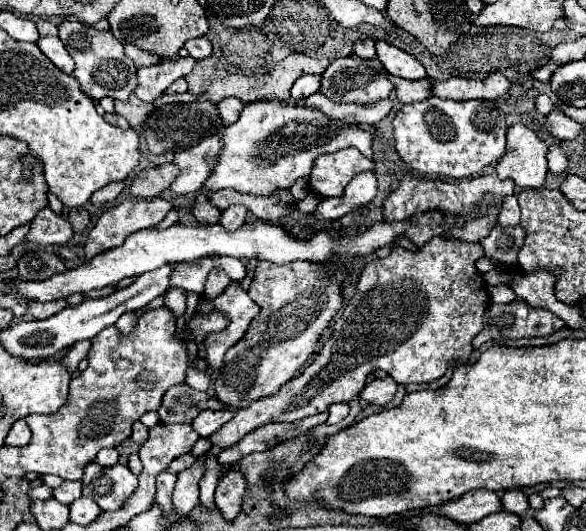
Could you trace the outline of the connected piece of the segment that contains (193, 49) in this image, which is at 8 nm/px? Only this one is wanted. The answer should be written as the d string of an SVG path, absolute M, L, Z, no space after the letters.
M206 37L190 39L184 47L188 49L190 57L194 57L194 59L204 59L204 57L208 57L212 53L212 45L210 45L210 41Z

